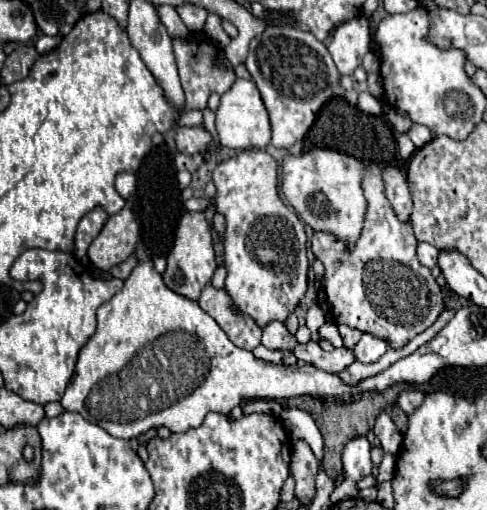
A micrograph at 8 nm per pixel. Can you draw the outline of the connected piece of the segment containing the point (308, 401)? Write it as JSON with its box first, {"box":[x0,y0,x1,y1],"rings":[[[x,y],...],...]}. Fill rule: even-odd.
{"box":[284,384,410,478],"rings":[[[394,384],[390,386],[388,390],[384,392],[372,392],[372,394],[364,394],[358,402],[352,402],[352,404],[332,404],[332,402],[318,402],[314,398],[292,398],[292,400],[286,400],[284,404],[290,406],[290,408],[300,408],[300,410],[306,410],[312,414],[314,422],[318,424],[320,432],[322,432],[322,438],[324,438],[324,458],[322,458],[322,470],[330,476],[330,478],[338,478],[338,474],[342,472],[342,448],[348,440],[356,438],[356,436],[366,436],[368,430],[374,426],[374,420],[376,416],[386,410],[388,406],[392,406],[396,402],[396,398],[400,396],[400,392],[408,390],[410,384]]]}

